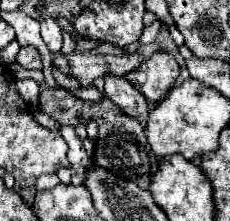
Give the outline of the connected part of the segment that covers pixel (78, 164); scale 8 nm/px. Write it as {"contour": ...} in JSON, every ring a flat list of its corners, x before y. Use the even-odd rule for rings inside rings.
{"contour":[[63,126,61,128,61,134,65,136,65,142,69,146,69,152,67,152,67,160,71,164,71,172,73,172,73,184,81,184,83,182,83,170,91,164,91,158,85,154,85,148,83,148,83,142,81,138,75,134,75,128,73,126]]}

